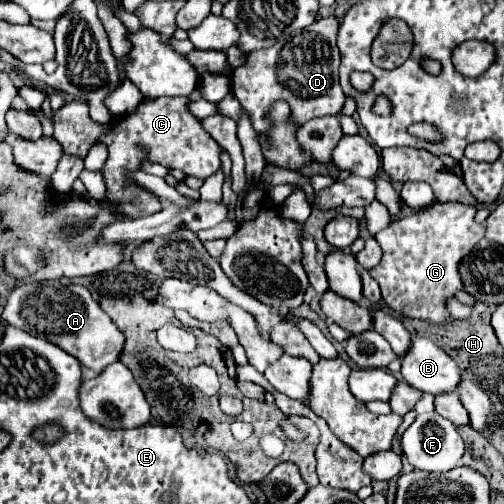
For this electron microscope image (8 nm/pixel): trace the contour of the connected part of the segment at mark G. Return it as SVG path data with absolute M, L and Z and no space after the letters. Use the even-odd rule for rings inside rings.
M436 202L426 210L412 212L392 222L386 230L380 230L374 236L384 256L370 274L380 284L382 298L392 310L402 316L436 324L452 318L444 302L446 298L452 298L454 292L462 290L458 264L464 254L468 254L484 238L484 224L476 224L474 214L474 206L460 202Z

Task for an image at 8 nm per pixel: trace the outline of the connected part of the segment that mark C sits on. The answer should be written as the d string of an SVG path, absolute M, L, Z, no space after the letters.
M180 96L142 100L132 114L116 118L118 120L116 124L112 122L110 134L100 136L100 140L108 144L108 160L102 168L102 174L106 178L106 196L122 204L118 208L124 210L128 218L136 219L143 217L144 214L152 214L160 210L160 200L154 194L142 190L140 186L124 178L124 172L138 170L144 158L158 162L166 168L179 168L186 176L202 180L222 170L220 156L224 148L218 146L218 142L204 130L202 120L192 116L192 112L188 110L188 104L190 100Z

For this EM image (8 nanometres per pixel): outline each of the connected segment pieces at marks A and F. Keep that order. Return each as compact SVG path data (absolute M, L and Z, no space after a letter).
M44 280L20 286L8 296L2 318L28 334L46 338L68 354L74 354L84 368L94 372L102 372L108 364L116 362L124 346L124 336L110 316L98 306L88 288L76 284L62 286L58 280Z
M436 412L416 416L416 420L410 424L410 428L402 436L402 448L404 448L404 454L406 454L408 462L414 468L426 470L426 472L452 470L452 468L458 466L458 462L464 454L464 442L460 438L460 434L456 432L454 424L448 422L446 418L438 416Z

